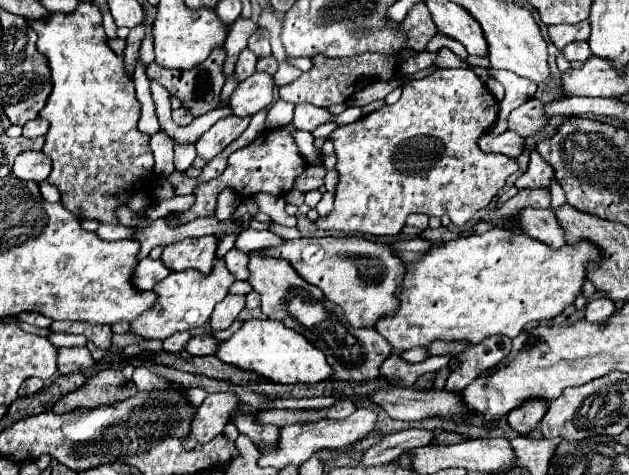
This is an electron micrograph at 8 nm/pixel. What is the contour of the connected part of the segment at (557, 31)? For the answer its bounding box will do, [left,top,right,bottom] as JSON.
[549,21,589,49]

